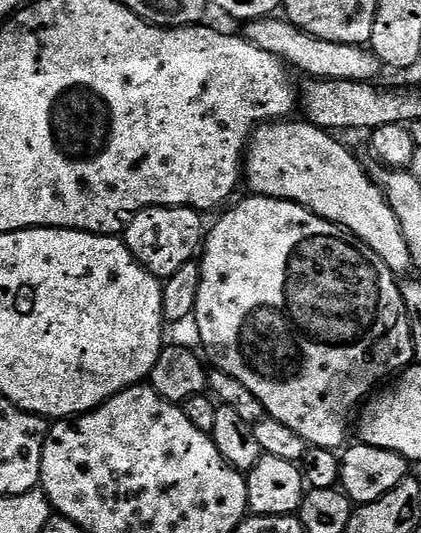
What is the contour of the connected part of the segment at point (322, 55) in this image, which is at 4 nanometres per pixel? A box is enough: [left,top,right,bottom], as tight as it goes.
[243,16,383,82]

